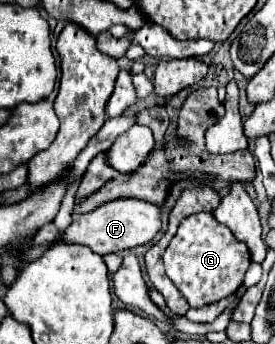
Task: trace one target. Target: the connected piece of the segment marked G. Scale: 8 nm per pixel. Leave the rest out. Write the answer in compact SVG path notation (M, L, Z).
M201 212L185 218L177 234L163 254L167 278L177 286L191 308L201 308L219 302L237 292L251 264L249 250L239 242L227 226L217 224L211 212Z

